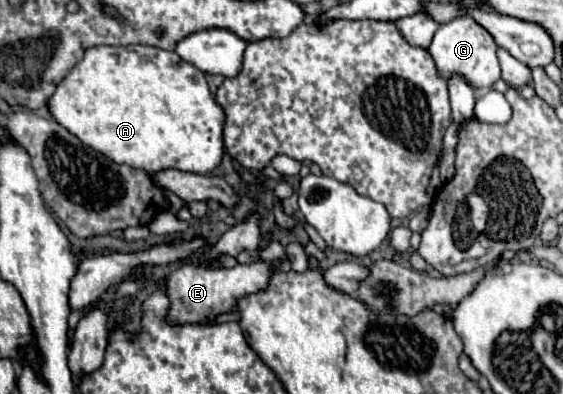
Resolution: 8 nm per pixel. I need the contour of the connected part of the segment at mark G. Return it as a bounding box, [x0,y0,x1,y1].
[428,17,500,89]

